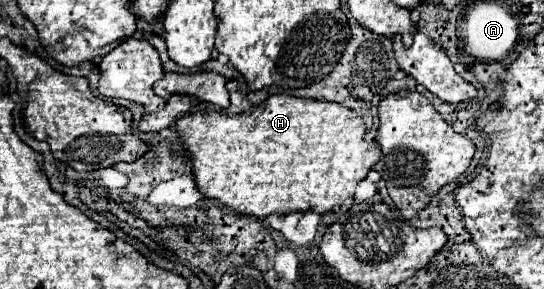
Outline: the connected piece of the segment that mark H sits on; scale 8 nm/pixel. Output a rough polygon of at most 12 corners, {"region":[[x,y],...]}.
{"region":[[269,96],[175,128],[203,198],[331,212],[381,158],[335,102]]}

